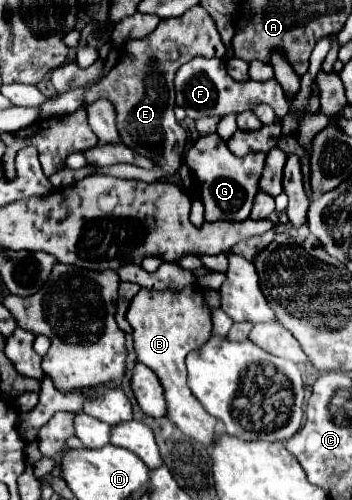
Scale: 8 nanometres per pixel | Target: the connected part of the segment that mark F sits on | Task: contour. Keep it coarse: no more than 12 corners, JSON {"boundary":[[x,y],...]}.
{"boundary":[[195,57],[175,75],[187,117],[225,117],[267,103],[279,119],[277,79],[235,81],[223,59]]}

